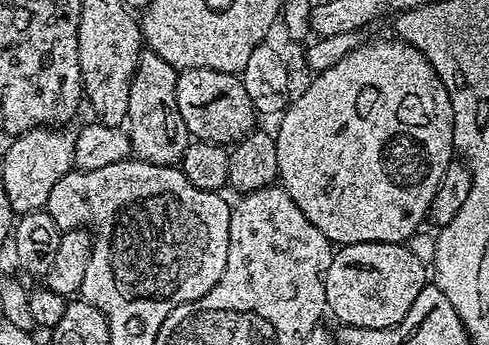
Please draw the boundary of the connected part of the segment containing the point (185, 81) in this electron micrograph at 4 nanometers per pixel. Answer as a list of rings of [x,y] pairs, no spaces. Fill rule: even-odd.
[[[191,68],[182,70],[177,75],[175,84],[175,100],[179,104],[179,116],[183,116],[183,124],[187,124],[190,135],[202,142],[214,142],[226,148],[232,147],[253,133],[258,125],[259,115],[253,109],[251,97],[247,96],[242,79],[236,74],[219,72],[211,68]]]

